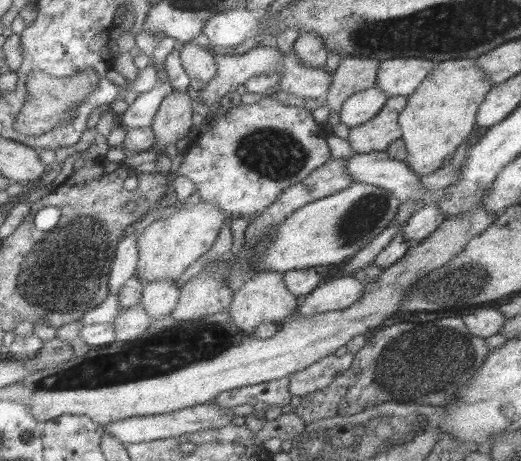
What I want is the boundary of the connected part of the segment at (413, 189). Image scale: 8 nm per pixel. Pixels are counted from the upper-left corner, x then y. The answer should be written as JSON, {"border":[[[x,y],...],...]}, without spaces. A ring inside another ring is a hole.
{"border":[[[373,151],[365,154],[351,153],[348,161],[348,172],[352,174],[353,182],[369,184],[388,190],[401,203],[405,201],[419,201],[421,205],[436,204],[444,193],[444,189],[426,190],[426,188],[421,187],[419,176],[413,173],[403,161],[391,158],[385,151]]]}

